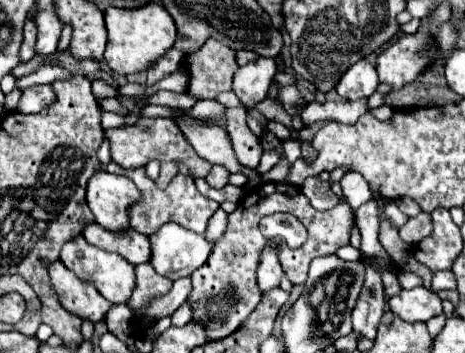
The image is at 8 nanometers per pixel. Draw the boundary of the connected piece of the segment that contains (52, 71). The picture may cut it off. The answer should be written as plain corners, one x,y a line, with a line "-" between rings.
43,66
37,72
19,78
17,80
17,88
23,90
23,88
29,88
33,84
51,84
55,80
67,80
71,76
73,76
73,72
69,72
69,70
61,68
61,66

